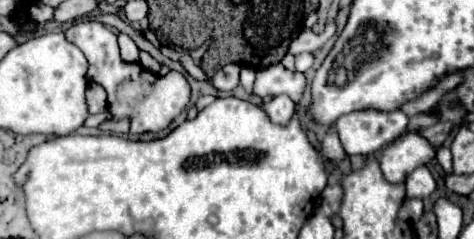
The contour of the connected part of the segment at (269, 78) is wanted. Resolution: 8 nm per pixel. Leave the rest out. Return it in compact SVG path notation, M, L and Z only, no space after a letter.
M282 63L260 69L256 73L254 95L258 95L260 99L276 97L276 95L288 95L294 103L298 103L304 95L304 89L306 89L304 73L290 71Z

